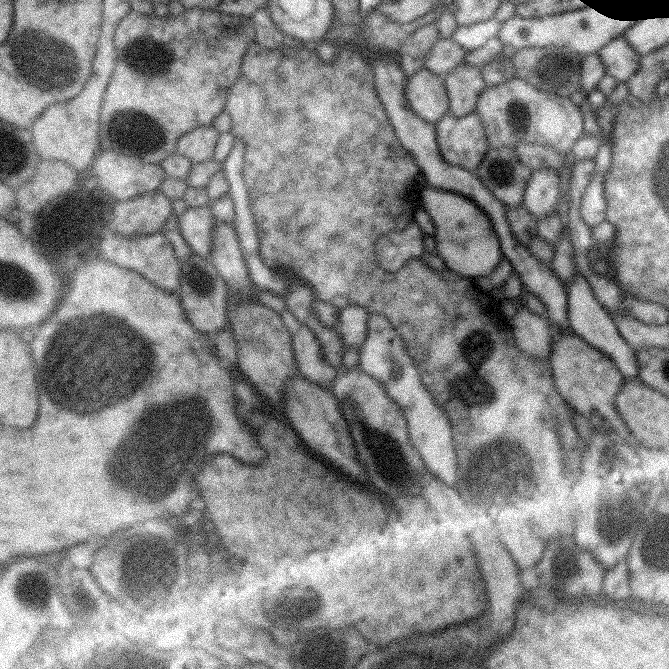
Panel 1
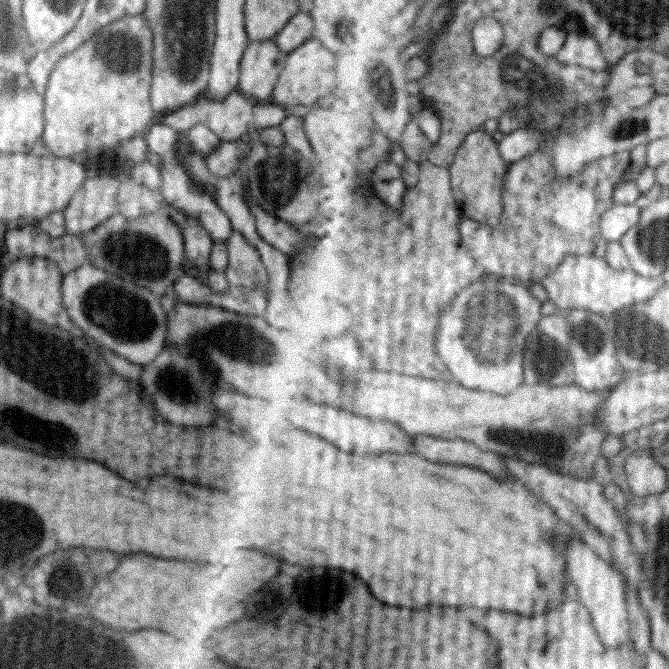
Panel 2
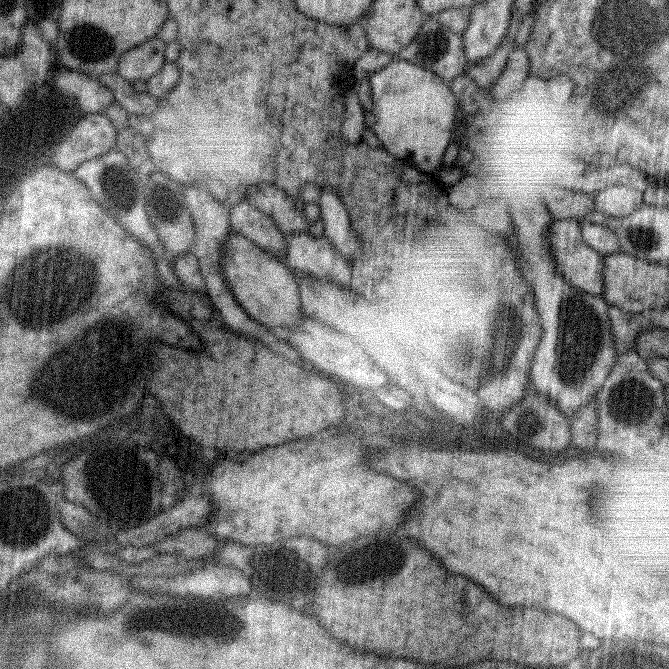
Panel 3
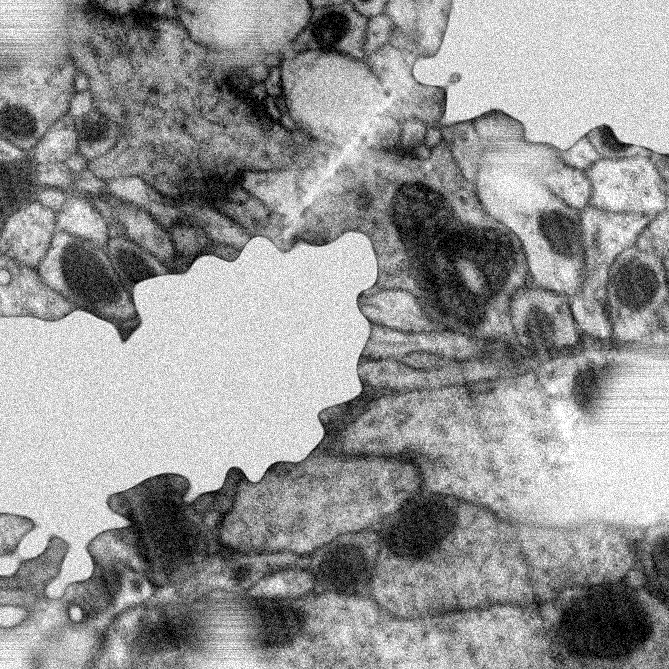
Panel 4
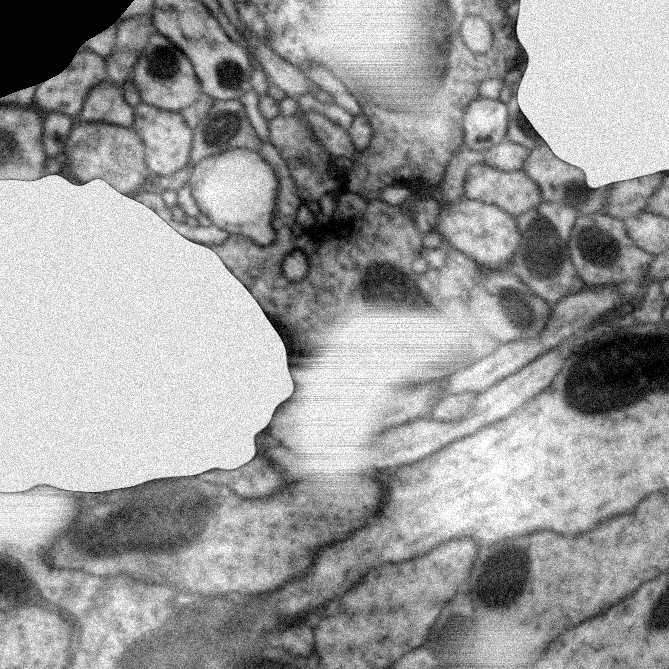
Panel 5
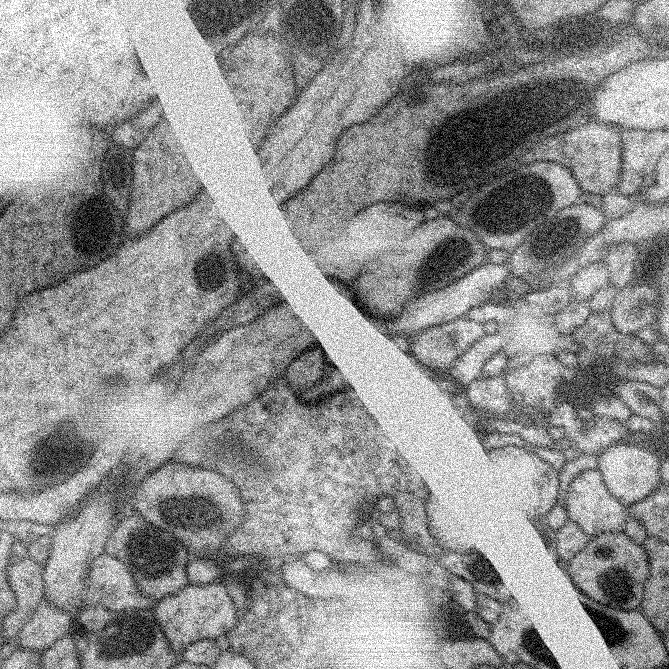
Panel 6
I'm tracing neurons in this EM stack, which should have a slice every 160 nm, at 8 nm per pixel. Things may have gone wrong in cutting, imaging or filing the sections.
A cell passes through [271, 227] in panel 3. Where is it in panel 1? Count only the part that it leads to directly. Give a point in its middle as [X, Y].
[310, 354]

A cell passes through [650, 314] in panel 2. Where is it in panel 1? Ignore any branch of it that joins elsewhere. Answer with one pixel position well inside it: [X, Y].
[652, 419]

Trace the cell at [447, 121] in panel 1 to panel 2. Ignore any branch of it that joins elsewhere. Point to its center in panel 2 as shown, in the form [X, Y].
[308, 75]

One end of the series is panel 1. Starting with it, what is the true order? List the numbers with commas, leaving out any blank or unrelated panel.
1, 3, 4, 5, 6, 2

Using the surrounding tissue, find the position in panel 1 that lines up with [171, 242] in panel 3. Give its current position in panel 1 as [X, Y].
[213, 335]

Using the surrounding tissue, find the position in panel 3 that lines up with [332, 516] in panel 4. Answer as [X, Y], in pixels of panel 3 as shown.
[277, 522]

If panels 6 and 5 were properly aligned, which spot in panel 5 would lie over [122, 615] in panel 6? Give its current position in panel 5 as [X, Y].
[575, 212]

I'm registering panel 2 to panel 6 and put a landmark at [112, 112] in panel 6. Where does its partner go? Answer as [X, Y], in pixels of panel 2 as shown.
[223, 644]

